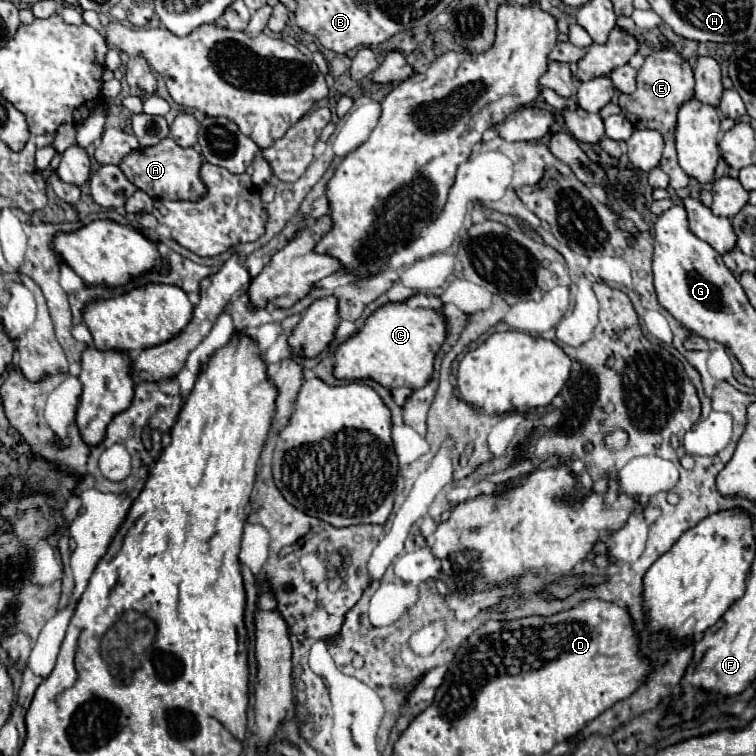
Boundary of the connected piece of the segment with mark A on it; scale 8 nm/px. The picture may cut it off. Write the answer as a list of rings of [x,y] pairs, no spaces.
[[[171,136],[163,138],[159,144],[145,150],[131,152],[123,162],[121,170],[139,190],[145,190],[151,198],[169,198],[169,200],[189,200],[195,202],[207,194],[207,186],[199,178],[203,156],[195,148],[181,148]]]

